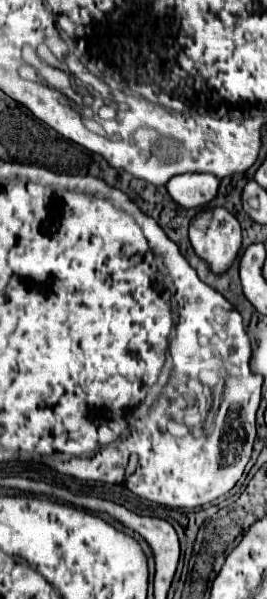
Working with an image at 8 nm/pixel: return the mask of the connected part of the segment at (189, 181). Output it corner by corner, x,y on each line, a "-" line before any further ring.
183,173
167,181
165,187
179,205
191,209
191,207
207,205
215,197
219,179
205,173

